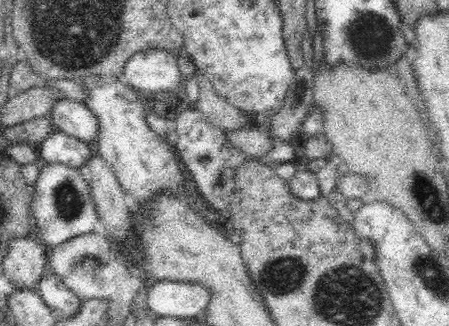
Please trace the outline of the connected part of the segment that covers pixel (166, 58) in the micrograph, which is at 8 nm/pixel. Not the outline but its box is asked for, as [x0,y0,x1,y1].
[123,49,183,102]

